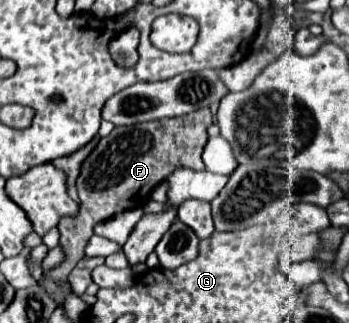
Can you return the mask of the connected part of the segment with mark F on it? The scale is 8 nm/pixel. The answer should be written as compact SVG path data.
M200 108L176 118L162 118L134 126L116 126L108 136L100 138L96 148L82 162L80 174L76 178L76 188L80 196L80 214L76 218L62 218L58 224L60 248L64 250L64 260L56 268L44 272L44 278L40 280L40 286L44 288L44 292L50 294L56 306L62 306L66 294L70 292L68 274L84 256L84 246L92 236L92 228L98 222L132 208L142 208L146 200L150 200L152 190L164 178L168 178L168 174L176 166L188 166L194 170L204 168L200 156L208 140L206 128L210 124L212 124L210 108Z

